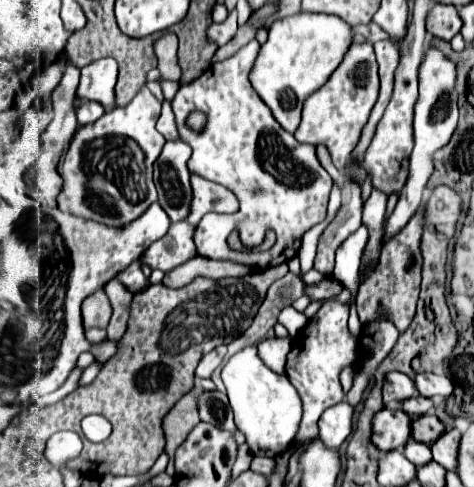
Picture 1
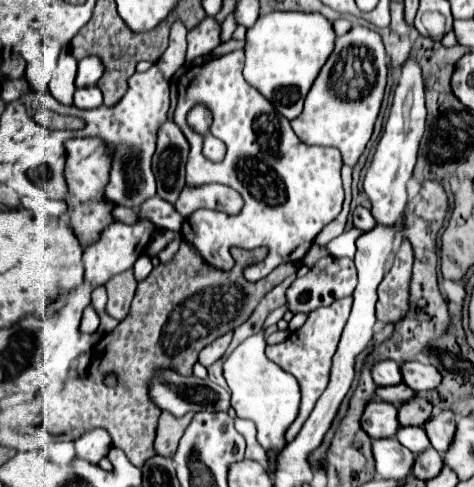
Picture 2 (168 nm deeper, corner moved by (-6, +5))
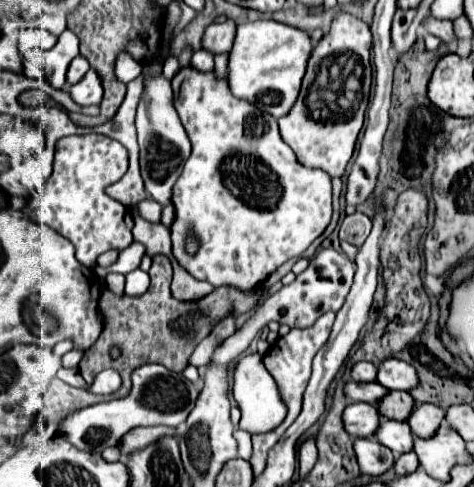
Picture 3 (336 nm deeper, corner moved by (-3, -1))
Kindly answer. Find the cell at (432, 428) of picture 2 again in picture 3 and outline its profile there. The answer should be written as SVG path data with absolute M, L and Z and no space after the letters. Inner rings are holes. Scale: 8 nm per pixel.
M421 404L419 408L415 406L407 422L417 438L431 438L431 434L435 434L437 426L441 426L443 420L445 420L445 410L433 404Z

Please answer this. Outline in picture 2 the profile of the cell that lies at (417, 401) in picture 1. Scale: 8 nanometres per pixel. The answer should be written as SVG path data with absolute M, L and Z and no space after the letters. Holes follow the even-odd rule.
M394 384L394 386L378 386L376 388L376 398L390 402L394 406L404 404L406 400L410 400L412 396L416 396L416 392L412 392L406 384Z

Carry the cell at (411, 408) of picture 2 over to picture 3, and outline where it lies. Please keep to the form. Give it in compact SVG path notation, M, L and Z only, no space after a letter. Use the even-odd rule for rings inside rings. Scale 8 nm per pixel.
M389 392L379 404L379 412L387 420L407 422L409 412L413 412L413 406L415 406L415 400L409 398L409 392Z

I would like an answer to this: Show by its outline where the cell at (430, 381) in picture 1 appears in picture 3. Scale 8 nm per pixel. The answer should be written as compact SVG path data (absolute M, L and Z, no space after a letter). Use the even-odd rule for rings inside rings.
M389 358L379 364L377 380L379 380L379 384L383 384L389 390L409 392L409 390L413 390L413 386L417 386L417 372L407 362Z

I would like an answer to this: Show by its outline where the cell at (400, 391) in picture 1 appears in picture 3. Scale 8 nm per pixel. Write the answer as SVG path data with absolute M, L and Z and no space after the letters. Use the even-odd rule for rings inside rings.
M357 362L351 372L355 382L375 382L377 380L377 366L371 362Z

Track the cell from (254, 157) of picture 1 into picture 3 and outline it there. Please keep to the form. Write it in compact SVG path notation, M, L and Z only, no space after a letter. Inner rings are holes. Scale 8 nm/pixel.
M189 66L179 70L171 84L177 114L193 146L183 174L173 188L173 256L197 280L207 280L213 286L231 284L239 290L251 290L259 286L259 282L265 282L283 262L299 258L309 244L325 232L333 214L331 176L325 174L325 170L301 166L293 150L281 138L277 118L257 110L257 106L245 100L233 98L227 78L217 78L215 70L199 72ZM187 236L195 236L199 242L195 254L185 250Z

